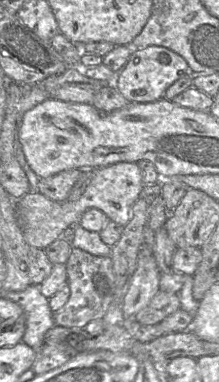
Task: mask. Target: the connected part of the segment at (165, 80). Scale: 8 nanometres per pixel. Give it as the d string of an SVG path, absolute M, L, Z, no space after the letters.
M163 46L134 49L126 65L116 74L115 88L132 103L152 103L164 97L166 90L180 78L190 74L186 60Z

